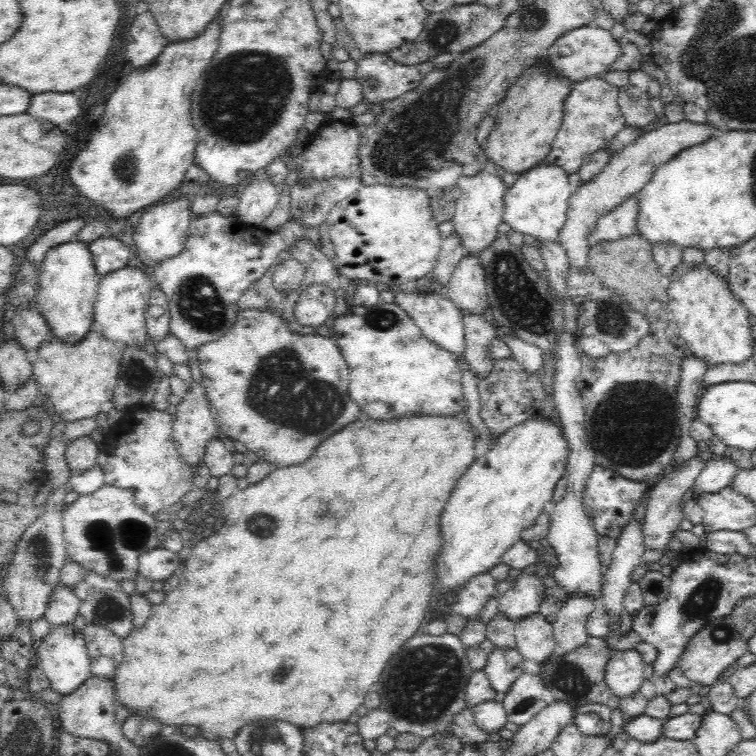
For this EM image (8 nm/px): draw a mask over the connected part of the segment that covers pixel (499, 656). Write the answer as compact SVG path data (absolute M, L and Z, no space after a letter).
M495 646L489 653L483 669L498 698L501 698L512 681L524 672L524 662L524 655L516 647Z

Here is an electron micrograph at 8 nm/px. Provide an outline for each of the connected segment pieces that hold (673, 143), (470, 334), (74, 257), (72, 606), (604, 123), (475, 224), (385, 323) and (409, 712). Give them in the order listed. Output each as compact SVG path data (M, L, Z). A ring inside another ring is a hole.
M686 120L677 123L666 123L657 129L641 134L623 149L614 152L610 162L586 182L573 191L568 199L566 218L559 230L557 242L565 250L569 266L583 267L587 265L590 252L588 238L596 230L596 222L614 208L620 206L628 196L639 192L651 180L654 172L683 148L700 144L709 136L719 132L709 124L692 124Z
M462 311L462 323L464 326L464 350L463 356L468 365L477 374L478 380L490 374L494 363L488 359L488 345L495 338L494 323L487 321L480 314Z
M82 241L62 242L49 248L39 264L35 309L52 328L52 336L67 342L80 342L88 334L93 322L99 276L88 246Z
M59 582L50 592L47 607L43 616L50 623L50 628L56 628L58 625L74 621L79 614L80 599L74 593L73 588Z
M600 76L587 78L575 83L570 96L566 98L563 122L556 133L551 151L540 163L562 166L566 169L566 173L572 174L573 172L579 172L579 167L589 154L592 154L599 148L608 147L609 141L614 140L614 136L622 128L626 127L625 118L621 115L620 107L618 107L618 93L618 87L604 82Z
M491 170L478 171L472 176L459 176L457 183L461 195L455 203L452 218L453 230L462 237L462 245L466 249L466 254L476 255L481 248L487 247L487 244L490 244L496 236L496 228L503 220L507 185L497 173Z
M380 301L370 307L352 304L346 314L334 320L331 338L337 344L350 370L349 395L370 416L388 420L400 414L422 414L422 412L454 414L456 410L465 408L461 387L462 375L453 354L427 340L410 319L410 315L395 303L386 304Z
M418 632L390 658L382 676L379 676L378 682L374 683L371 690L378 693L380 707L388 711L390 726L394 730L398 733L411 732L426 739L432 733L444 733L448 730L452 717L466 704L465 688L472 671L473 668L469 665L465 655L465 646L459 636L448 632L442 636L430 636Z

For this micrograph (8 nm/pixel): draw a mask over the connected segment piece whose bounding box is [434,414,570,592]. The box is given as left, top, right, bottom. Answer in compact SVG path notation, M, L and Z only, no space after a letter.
M533 415L518 426L506 430L495 440L494 447L468 468L468 472L458 480L446 510L442 512L442 534L444 548L438 558L437 580L435 588L440 592L458 590L476 574L488 573L494 565L500 563L502 554L520 536L527 533L534 521L542 514L544 506L552 502L556 484L565 477L570 446L563 428L556 426L552 416Z

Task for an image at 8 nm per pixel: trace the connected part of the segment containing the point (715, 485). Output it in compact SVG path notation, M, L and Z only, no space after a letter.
M714 456L706 461L704 468L696 477L692 485L692 496L698 497L700 494L716 494L722 488L729 486L734 473L736 464L723 456Z

